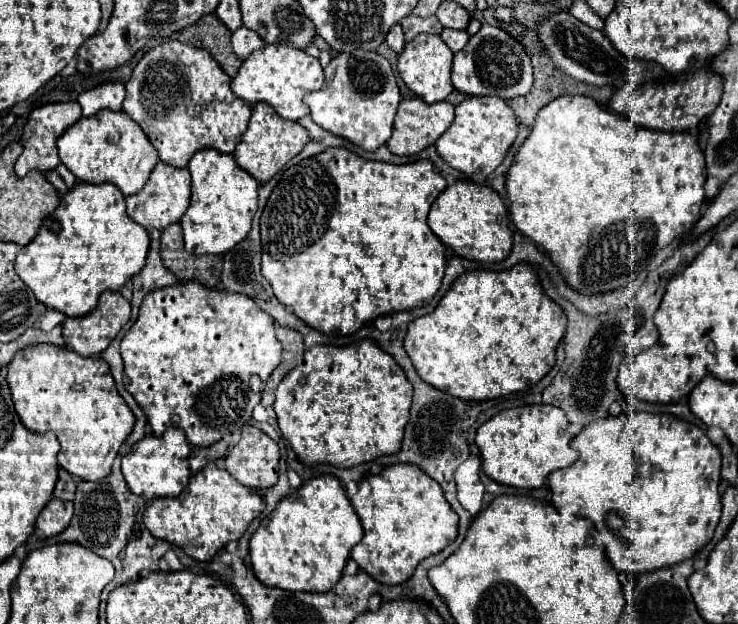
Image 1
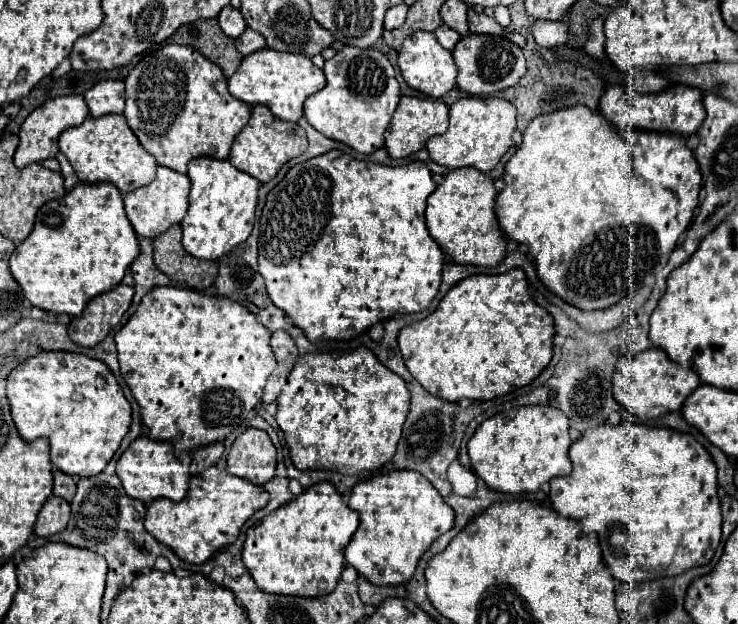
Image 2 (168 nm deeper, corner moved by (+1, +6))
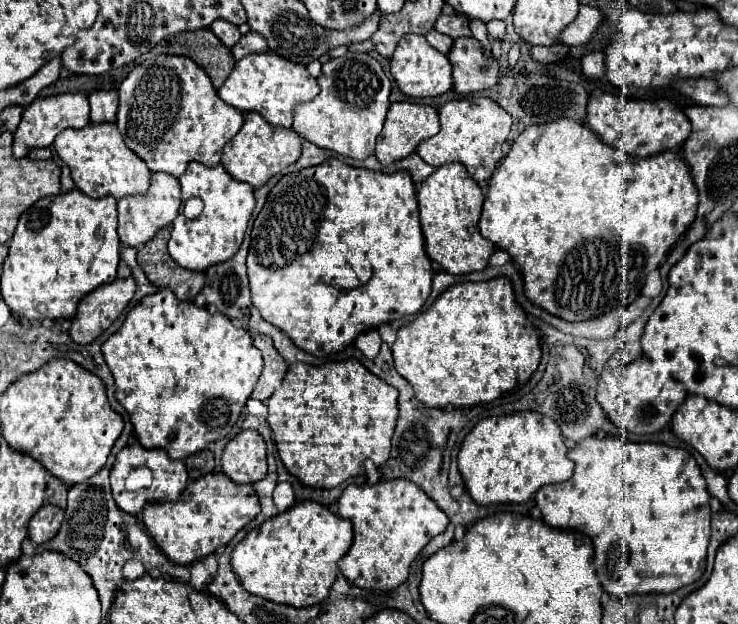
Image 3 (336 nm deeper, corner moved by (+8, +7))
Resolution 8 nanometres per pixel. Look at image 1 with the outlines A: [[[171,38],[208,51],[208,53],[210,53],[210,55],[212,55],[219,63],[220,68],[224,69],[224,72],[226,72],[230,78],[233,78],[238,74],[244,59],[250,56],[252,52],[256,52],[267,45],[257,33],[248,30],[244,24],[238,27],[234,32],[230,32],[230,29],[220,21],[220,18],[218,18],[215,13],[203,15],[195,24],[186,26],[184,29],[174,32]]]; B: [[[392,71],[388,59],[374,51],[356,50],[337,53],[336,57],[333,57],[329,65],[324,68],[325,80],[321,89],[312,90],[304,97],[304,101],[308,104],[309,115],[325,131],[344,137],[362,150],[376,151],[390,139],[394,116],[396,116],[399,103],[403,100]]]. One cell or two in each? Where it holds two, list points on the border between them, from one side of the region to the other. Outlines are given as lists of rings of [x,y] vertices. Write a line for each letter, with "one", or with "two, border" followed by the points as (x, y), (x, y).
A: two, border (232, 32), (230, 41), (233, 52), (243, 59)
B: one

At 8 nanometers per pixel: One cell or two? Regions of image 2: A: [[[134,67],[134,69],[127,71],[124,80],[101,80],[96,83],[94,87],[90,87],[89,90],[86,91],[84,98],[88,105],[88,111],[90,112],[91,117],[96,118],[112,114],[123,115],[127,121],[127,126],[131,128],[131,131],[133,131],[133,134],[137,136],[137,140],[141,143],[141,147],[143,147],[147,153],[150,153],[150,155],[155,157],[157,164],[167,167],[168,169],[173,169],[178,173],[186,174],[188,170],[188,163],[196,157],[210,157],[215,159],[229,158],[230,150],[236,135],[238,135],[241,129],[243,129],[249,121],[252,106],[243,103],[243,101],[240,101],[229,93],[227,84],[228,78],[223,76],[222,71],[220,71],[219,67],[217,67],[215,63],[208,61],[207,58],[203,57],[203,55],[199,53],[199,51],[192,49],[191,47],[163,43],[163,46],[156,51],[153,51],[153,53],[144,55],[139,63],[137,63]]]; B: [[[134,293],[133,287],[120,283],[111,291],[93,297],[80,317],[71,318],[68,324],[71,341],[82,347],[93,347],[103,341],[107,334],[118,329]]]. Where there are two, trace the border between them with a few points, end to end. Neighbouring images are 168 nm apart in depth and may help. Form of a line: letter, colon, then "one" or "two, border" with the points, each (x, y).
A: two, border (124, 80), (125, 103), (122, 114)
B: one

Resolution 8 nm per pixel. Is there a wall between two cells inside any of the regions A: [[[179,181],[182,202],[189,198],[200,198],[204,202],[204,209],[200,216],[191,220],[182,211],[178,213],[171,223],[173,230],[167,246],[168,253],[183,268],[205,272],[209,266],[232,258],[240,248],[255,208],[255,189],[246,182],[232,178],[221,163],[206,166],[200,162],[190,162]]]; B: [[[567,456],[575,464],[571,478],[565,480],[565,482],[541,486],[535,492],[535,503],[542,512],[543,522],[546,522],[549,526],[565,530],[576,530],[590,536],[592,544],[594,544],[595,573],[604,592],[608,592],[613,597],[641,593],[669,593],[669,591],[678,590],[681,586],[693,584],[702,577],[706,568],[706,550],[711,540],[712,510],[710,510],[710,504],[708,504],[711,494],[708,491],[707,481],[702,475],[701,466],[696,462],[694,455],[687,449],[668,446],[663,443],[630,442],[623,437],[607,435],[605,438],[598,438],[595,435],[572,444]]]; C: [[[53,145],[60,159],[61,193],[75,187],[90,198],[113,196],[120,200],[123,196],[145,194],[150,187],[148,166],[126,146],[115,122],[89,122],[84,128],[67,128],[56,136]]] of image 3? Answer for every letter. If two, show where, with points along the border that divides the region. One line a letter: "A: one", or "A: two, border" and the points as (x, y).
A: one
B: one
C: two, border (60, 163), (64, 163), (69, 169), (70, 177), (75, 186)

